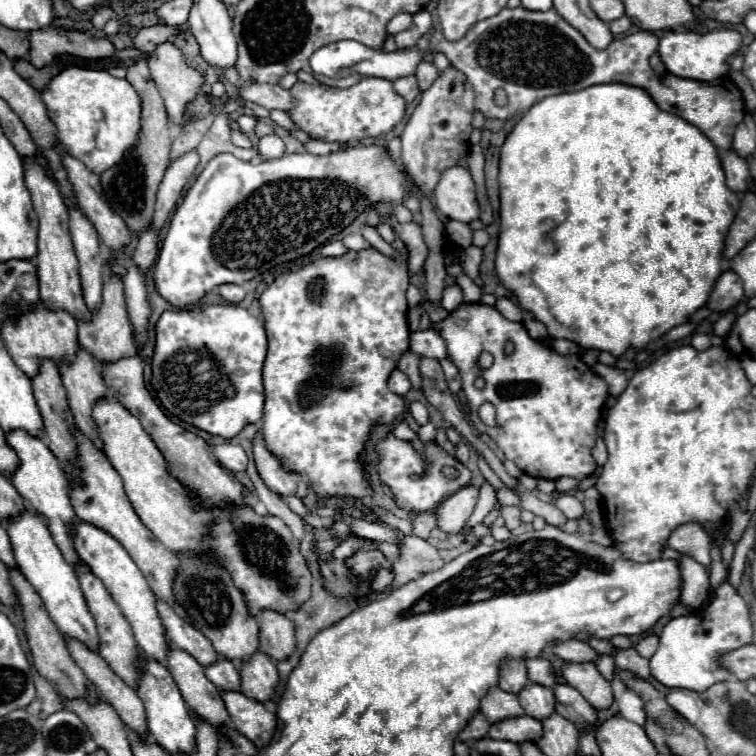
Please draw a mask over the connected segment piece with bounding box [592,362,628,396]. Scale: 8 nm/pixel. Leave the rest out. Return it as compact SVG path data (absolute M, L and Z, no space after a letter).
M598 362L598 364L592 366L592 372L598 374L598 376L602 376L602 378L606 380L606 384L608 384L612 396L620 396L620 394L624 392L626 384L628 384L624 372L618 370L616 366L606 366L606 364L600 364L600 362Z

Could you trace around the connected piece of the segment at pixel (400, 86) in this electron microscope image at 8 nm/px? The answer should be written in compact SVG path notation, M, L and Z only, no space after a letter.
M406 76L406 78L398 78L398 80L394 80L394 90L396 90L406 102L412 102L412 100L420 94L416 76Z

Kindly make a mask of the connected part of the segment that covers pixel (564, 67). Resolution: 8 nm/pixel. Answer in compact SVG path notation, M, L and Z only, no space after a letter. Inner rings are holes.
M522 6L504 8L496 16L474 24L460 40L454 42L446 40L440 28L430 32L430 52L446 54L450 66L460 70L470 80L476 94L476 110L486 118L510 120L546 96L578 92L594 84L620 82L646 90L658 108L698 126L716 148L730 148L734 128L746 112L740 88L730 78L724 78L722 84L686 80L670 74L658 78L648 64L656 48L658 36L652 32L636 32L614 40L610 48L598 52L554 8L546 12L526 10ZM496 88L502 88L508 96L508 104L504 108L494 104Z

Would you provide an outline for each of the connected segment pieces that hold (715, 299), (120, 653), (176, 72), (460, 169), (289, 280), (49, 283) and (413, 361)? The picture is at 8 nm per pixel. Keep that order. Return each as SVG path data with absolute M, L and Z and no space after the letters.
M726 270L720 278L718 284L714 286L714 292L710 294L708 308L714 312L726 312L734 308L738 302L744 300L744 290L742 290L742 280L738 278L736 272Z
M76 562L74 564L74 572L78 576L78 582L80 582L80 588L84 592L84 598L86 598L86 604L88 604L88 610L96 622L96 628L98 628L98 654L110 664L110 668L126 682L130 684L132 688L136 688L136 664L138 664L138 646L136 646L136 640L134 640L134 634L132 634L132 628L130 624L126 622L126 618L122 616L120 608L114 604L112 596L108 594L108 590L104 588L102 580L98 576L94 576L94 572L84 564L84 562Z
M162 42L148 58L148 68L166 104L170 122L182 126L182 108L194 100L202 86L202 76L190 68L182 52L172 42Z
M452 166L442 172L434 190L434 200L438 210L450 220L472 222L480 216L474 180L464 166Z
M370 246L358 252L348 250L338 258L318 258L300 270L280 274L260 296L268 336L264 440L268 450L282 460L284 468L304 472L320 496L342 494L358 500L372 494L366 472L356 458L374 422L386 424L404 412L404 398L390 392L386 380L410 342L406 322L408 286L408 260L400 252L392 258Z
M24 160L24 180L26 188L32 194L32 204L40 220L38 232L38 256L34 258L38 266L38 280L40 280L40 300L50 300L54 308L66 308L70 314L86 316L90 312L82 298L80 276L78 276L78 260L74 256L70 232L68 232L68 210L58 186L38 168L38 164L26 164Z
M406 352L402 358L400 358L400 362L398 362L398 370L402 370L408 378L410 378L410 382L412 382L412 386L414 388L420 388L420 372L418 372L418 356L414 354L414 352Z

